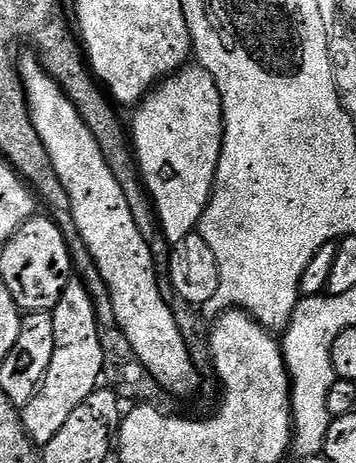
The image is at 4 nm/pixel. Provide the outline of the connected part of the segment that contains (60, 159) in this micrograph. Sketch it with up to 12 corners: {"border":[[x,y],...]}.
{"border":[[38,55],[31,121],[133,354],[199,384],[153,254],[94,132]]}

